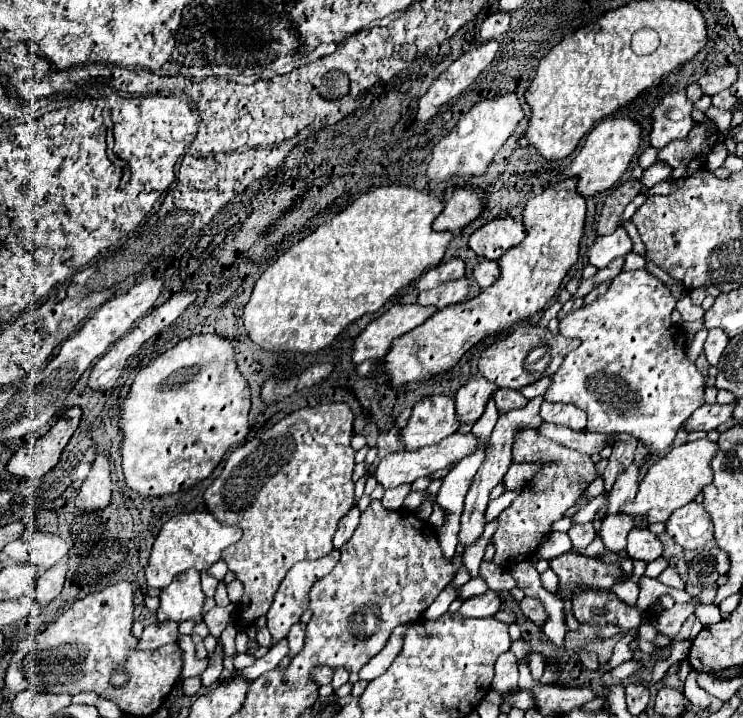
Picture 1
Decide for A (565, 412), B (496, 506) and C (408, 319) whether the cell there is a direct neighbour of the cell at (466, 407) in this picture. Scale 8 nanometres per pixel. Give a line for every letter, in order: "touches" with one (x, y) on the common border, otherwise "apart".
A: apart
B: apart
C: apart

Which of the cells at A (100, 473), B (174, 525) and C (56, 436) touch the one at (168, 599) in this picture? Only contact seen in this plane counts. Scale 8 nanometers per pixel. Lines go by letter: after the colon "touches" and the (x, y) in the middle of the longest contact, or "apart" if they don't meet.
A: apart
B: touches (179, 574)
C: apart

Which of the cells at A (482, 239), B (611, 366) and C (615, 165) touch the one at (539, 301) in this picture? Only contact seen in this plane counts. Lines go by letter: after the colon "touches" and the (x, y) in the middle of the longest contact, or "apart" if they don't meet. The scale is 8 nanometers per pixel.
A: touches (518, 243)
B: apart
C: touches (576, 185)

